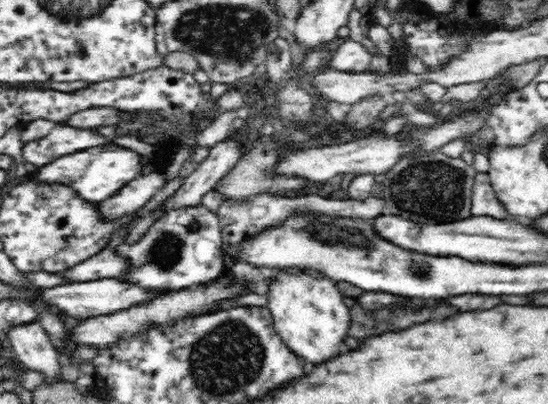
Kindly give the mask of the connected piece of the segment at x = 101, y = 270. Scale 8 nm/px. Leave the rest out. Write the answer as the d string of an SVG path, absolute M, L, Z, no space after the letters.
M106 248L89 256L86 260L77 262L58 272L64 280L73 282L88 282L103 278L116 279L123 273L125 263L123 258L116 256L114 248Z

